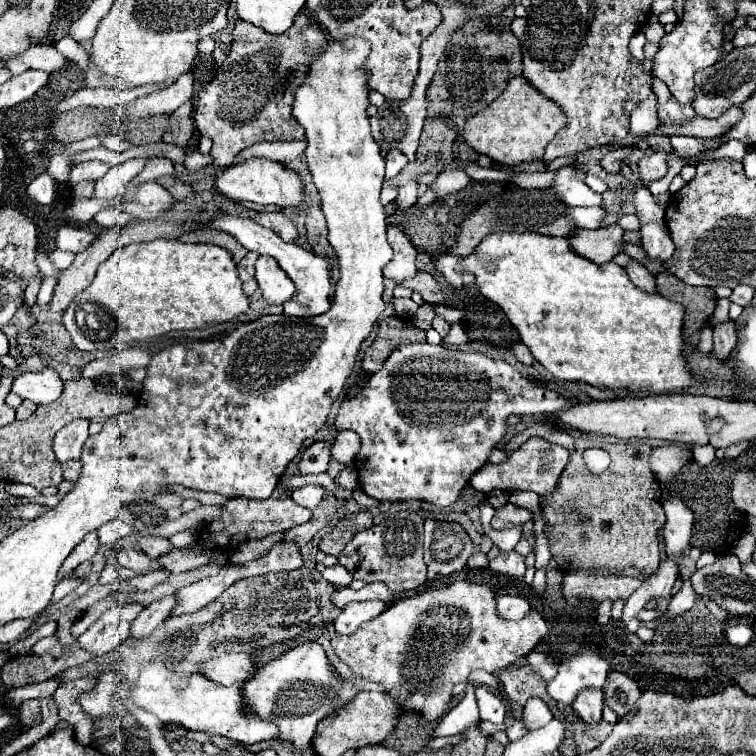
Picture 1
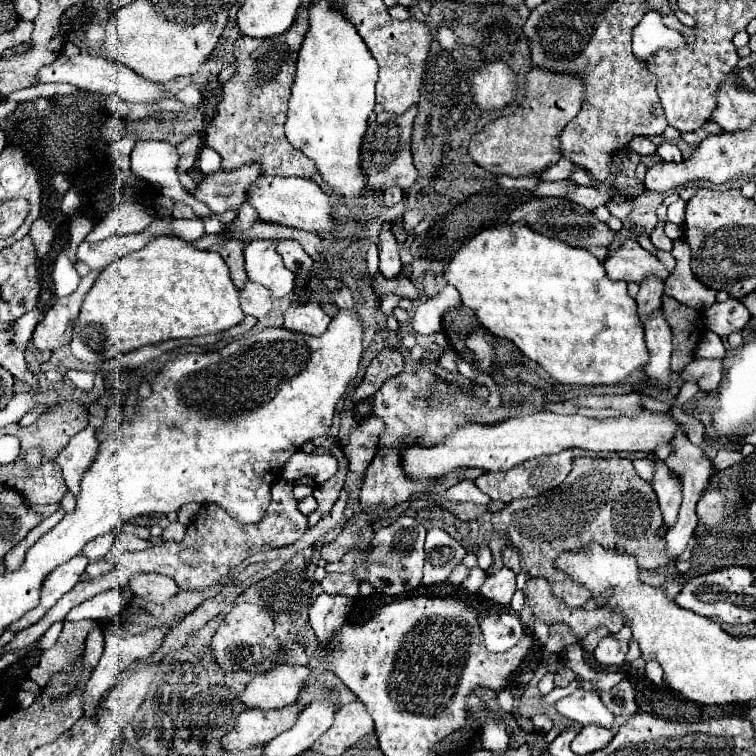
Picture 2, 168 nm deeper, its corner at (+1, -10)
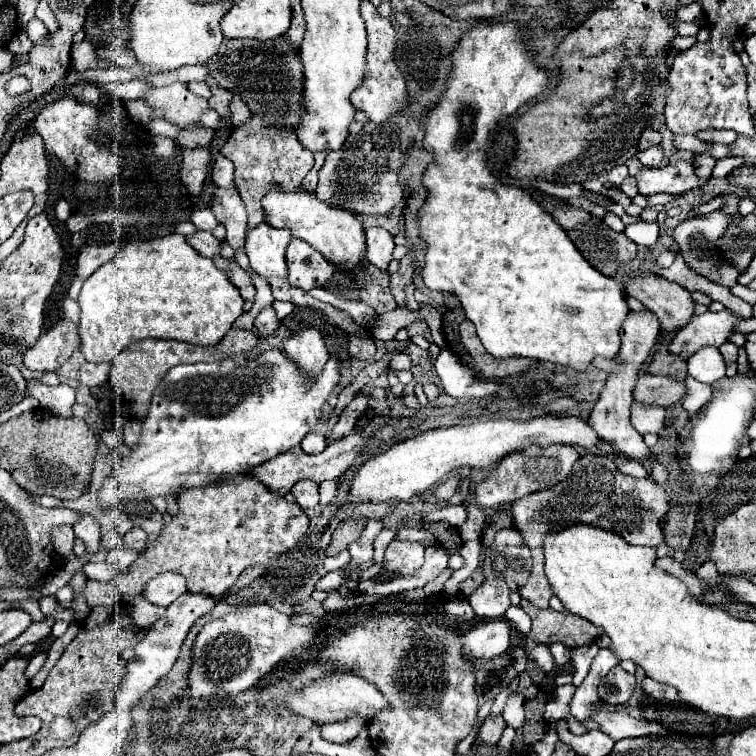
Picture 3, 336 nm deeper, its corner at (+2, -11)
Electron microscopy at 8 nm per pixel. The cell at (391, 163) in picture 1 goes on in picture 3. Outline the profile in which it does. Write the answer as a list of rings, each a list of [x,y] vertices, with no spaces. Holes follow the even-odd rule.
[[[403,256],[403,260],[399,262],[399,270],[395,274],[391,274],[391,284],[389,290],[397,302],[399,308],[403,308],[407,304],[405,300],[405,286],[409,286],[413,282],[413,262],[409,256]]]

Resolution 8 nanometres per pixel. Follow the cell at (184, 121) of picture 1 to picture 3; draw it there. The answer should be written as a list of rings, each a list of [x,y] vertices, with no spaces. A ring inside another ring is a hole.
[[[207,148],[201,150],[183,150],[183,166],[181,166],[181,182],[189,190],[191,196],[199,196],[203,190],[203,182],[211,168],[211,152]]]

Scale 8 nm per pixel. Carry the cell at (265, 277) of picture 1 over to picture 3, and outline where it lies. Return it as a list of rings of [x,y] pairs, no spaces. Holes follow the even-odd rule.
[[[261,222],[259,226],[247,232],[245,250],[251,262],[251,268],[267,278],[267,276],[281,276],[287,278],[287,264],[285,264],[285,248],[291,240],[289,230],[279,230]]]

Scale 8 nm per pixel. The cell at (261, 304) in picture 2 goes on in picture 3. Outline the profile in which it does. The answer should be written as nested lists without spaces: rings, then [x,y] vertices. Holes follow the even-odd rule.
[[[267,306],[259,312],[259,316],[255,318],[255,328],[257,328],[261,340],[269,340],[275,336],[275,330],[279,328],[279,320],[277,320],[273,306]]]

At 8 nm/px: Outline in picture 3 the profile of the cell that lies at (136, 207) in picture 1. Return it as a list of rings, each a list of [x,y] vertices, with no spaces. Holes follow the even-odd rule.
[[[199,230],[197,234],[187,236],[187,240],[189,240],[189,244],[191,244],[201,256],[205,256],[205,258],[213,258],[213,256],[217,256],[217,254],[221,252],[221,242],[219,242],[211,232]]]

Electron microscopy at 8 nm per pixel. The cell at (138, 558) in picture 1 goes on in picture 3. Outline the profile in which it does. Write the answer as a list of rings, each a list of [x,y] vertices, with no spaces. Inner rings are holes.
[[[159,574],[145,586],[145,600],[167,608],[181,592],[185,592],[185,578],[181,574]]]

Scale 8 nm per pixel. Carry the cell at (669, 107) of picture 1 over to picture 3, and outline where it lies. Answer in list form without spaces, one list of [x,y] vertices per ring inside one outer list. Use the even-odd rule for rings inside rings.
[[[707,130],[707,132],[699,132],[697,138],[701,140],[709,140],[709,142],[721,142],[721,144],[731,144],[737,134],[735,132],[727,132],[727,130]]]

